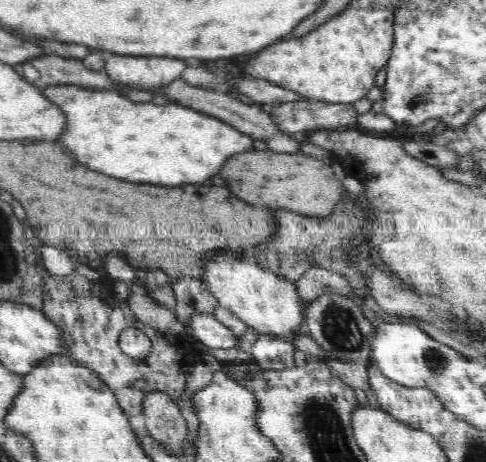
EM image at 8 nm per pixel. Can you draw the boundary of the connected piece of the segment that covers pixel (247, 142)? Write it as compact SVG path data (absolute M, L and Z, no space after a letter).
M54 85L41 89L47 100L57 104L67 116L67 129L63 131L59 143L71 151L81 165L87 165L99 173L113 175L117 179L141 181L141 183L158 184L159 186L183 186L187 183L203 183L217 175L225 161L237 153L253 149L249 135L239 133L231 125L193 111L181 105L153 105L153 103L136 103L125 95L113 90L99 90L78 85Z

